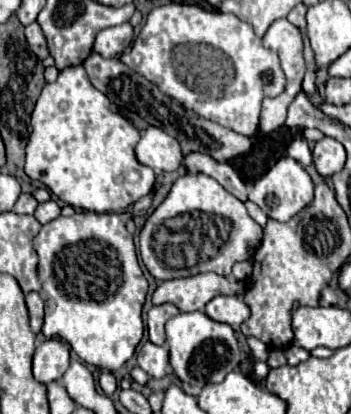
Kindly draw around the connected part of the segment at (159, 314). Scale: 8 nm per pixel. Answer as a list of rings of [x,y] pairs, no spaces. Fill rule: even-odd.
[[[160,304],[160,306],[152,306],[148,310],[148,318],[146,318],[146,326],[148,326],[148,334],[150,334],[150,342],[162,346],[166,342],[164,336],[164,324],[172,318],[180,314],[180,310],[172,304]]]

